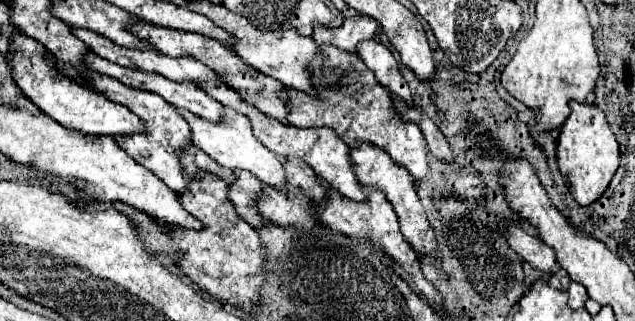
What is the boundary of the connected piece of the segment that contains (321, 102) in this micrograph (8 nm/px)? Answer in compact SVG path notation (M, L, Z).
M320 45L320 53L322 57L314 57L308 65L316 95L286 87L288 123L294 127L332 127L348 147L358 147L360 143L378 145L396 165L408 169L414 179L424 179L428 173L428 145L418 125L396 115L388 89L376 81L356 53L336 49L334 45Z

